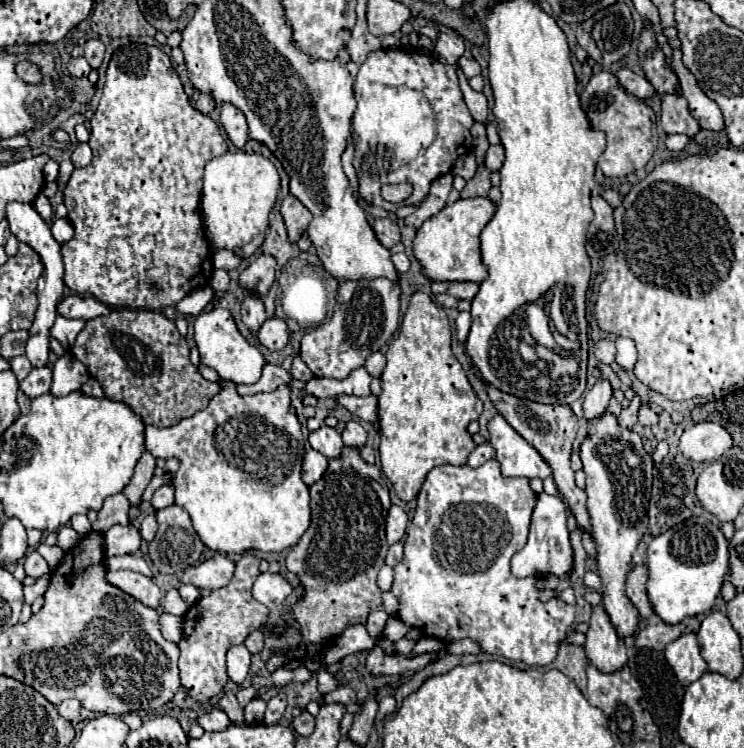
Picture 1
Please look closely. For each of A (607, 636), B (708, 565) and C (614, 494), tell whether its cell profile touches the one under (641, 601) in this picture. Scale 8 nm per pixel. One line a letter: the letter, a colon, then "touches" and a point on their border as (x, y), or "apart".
A: apart
B: touches (646, 589)
C: touches (627, 594)

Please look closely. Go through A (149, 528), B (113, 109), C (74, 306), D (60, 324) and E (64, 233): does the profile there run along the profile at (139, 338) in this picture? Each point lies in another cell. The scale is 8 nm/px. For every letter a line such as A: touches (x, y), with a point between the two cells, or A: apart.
A: apart
B: touches (138, 309)
C: touches (100, 315)
D: touches (77, 335)
E: apart

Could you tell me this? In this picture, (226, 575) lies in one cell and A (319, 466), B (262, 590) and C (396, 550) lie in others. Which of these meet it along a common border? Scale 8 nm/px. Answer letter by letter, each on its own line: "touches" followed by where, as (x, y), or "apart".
A: apart
B: apart
C: apart

